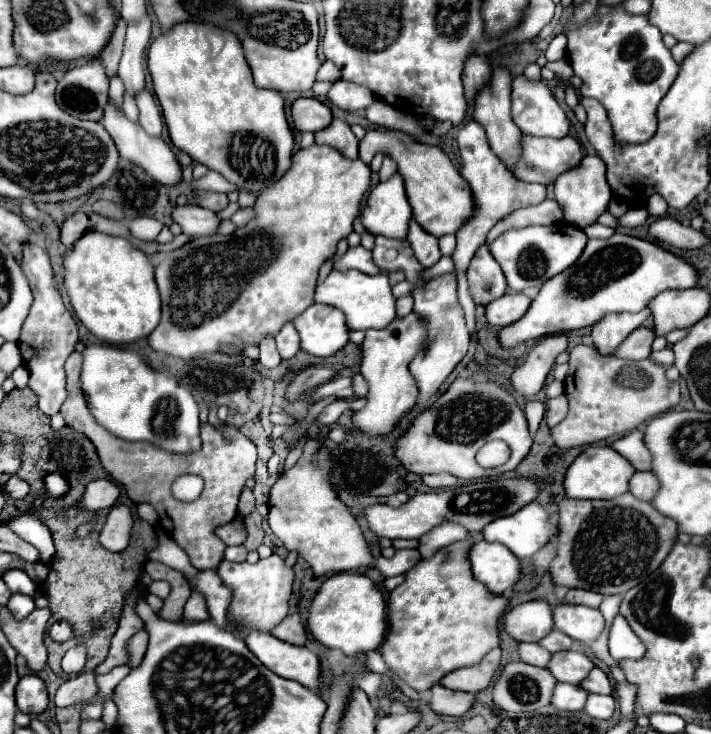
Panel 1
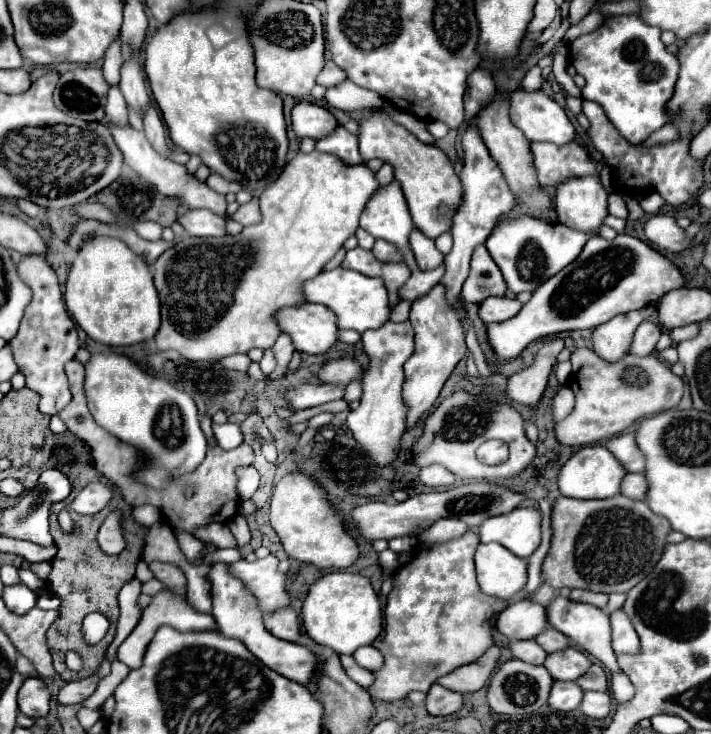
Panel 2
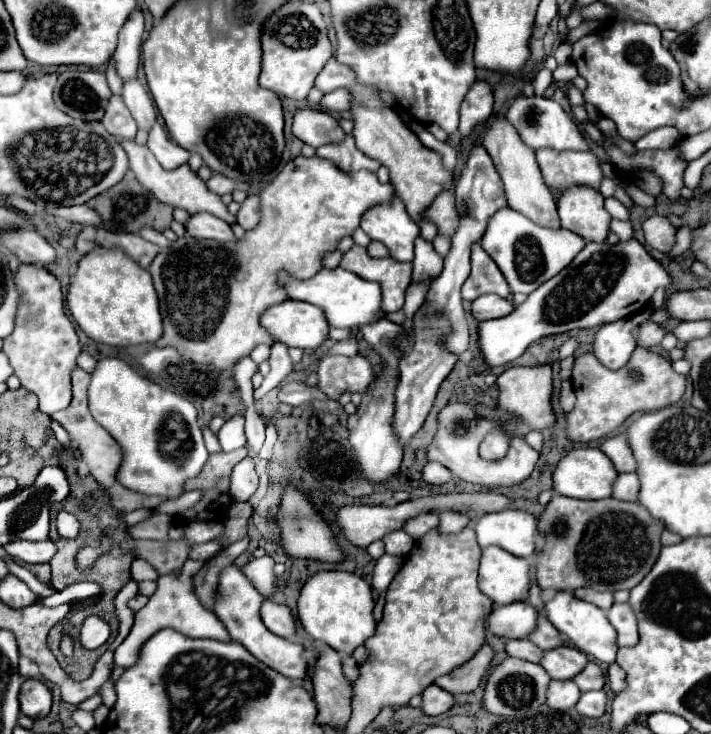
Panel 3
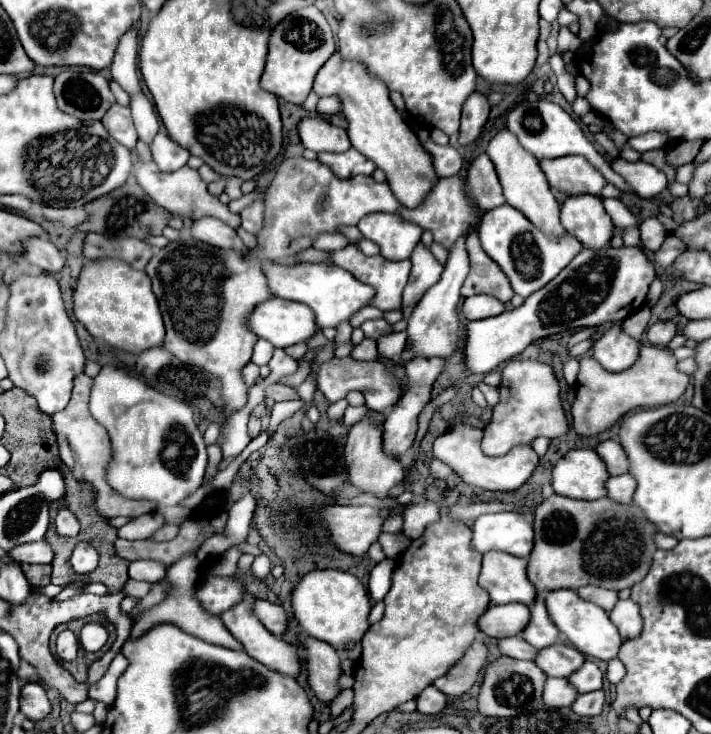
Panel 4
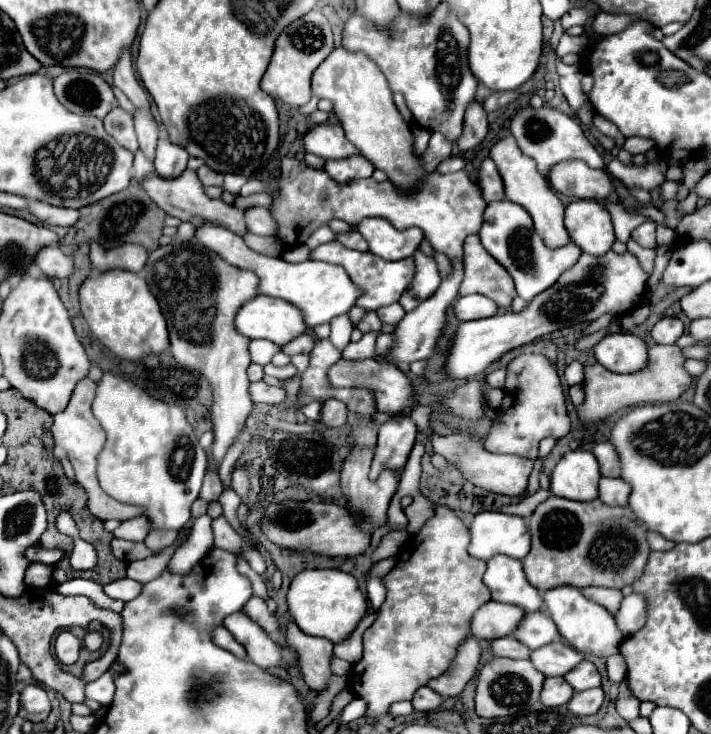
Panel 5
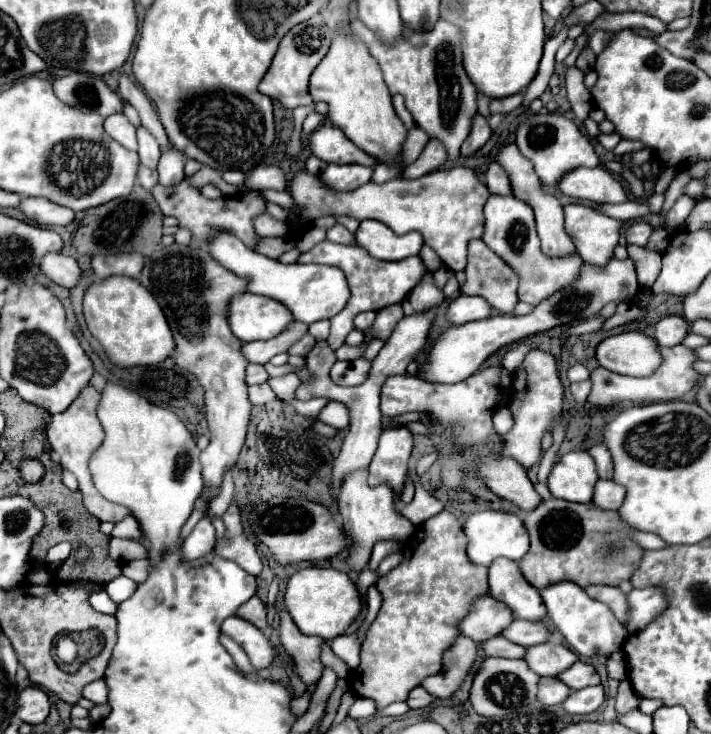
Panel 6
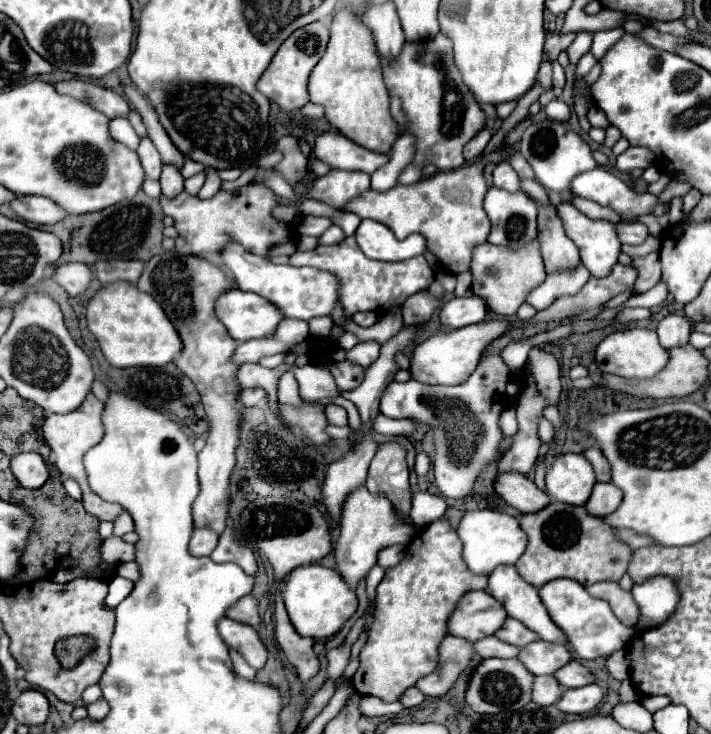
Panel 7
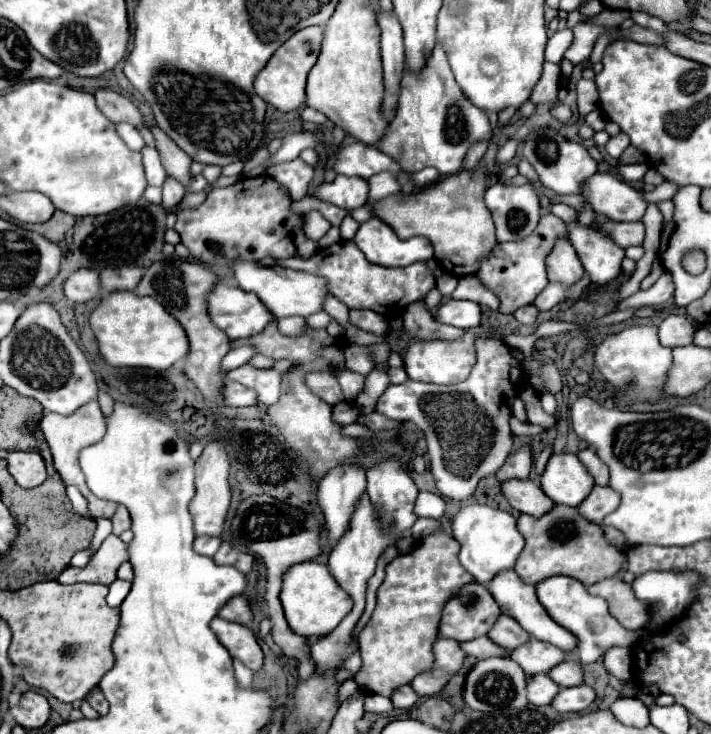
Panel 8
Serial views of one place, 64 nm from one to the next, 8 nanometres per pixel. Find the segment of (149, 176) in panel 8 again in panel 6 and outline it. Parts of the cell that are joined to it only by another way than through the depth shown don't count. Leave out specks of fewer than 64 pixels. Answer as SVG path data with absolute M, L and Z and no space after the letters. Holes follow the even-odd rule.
M142 126L138 128L138 156L140 156L140 164L156 170L158 168L158 160L160 160L160 148L156 146L156 140L152 138L152 134L148 134L146 130L142 130Z

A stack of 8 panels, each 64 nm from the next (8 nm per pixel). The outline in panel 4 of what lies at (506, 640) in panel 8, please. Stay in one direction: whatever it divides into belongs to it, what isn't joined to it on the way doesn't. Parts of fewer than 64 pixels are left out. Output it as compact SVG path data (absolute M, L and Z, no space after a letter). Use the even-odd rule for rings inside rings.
M538 598L534 608L532 608L532 618L530 618L528 626L520 632L520 636L528 644L532 644L534 648L540 650L540 648L546 648L558 640L558 636L554 638L554 632L556 632L556 628L554 628L554 622L550 620L550 616L546 612L544 600Z

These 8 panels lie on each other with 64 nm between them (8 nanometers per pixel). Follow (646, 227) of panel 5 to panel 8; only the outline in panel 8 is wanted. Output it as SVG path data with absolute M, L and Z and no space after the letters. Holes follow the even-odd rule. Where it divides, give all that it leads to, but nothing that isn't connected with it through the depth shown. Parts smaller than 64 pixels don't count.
M602 222L602 224L594 224L598 230L606 232L608 236L612 236L612 240L620 246L620 248L628 248L628 246L640 246L644 240L644 224L642 222Z

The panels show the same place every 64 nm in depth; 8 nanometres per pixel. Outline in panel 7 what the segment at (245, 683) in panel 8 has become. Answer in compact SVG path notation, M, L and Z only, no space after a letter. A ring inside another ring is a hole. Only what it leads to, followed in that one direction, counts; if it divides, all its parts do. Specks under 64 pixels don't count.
M230 650L230 656L232 656L234 672L236 672L240 678L244 678L244 680L254 680L254 674L256 674L256 670L252 670L252 666L248 666L248 664L246 664L246 660L244 660L244 658L242 658L238 652Z

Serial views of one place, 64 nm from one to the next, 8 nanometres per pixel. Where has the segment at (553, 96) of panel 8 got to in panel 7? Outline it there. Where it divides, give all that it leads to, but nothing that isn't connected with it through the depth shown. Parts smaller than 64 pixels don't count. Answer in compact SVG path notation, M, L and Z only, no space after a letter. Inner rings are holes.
M542 62L540 74L538 74L538 84L540 84L542 92L552 90L552 64L550 62Z

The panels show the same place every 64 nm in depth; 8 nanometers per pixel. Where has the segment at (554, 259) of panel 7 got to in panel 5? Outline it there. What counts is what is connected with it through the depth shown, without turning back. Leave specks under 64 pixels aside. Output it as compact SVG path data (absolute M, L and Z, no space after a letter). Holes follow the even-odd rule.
M504 138L504 140L496 142L494 148L490 150L490 158L496 162L496 166L504 178L506 198L528 210L528 214L534 220L534 228L540 234L540 238L544 240L544 244L548 248L562 248L562 246L570 244L570 236L564 230L564 206L562 206L560 198L550 190L548 180L538 174L536 162L532 162L532 158L528 158L520 152L520 148L516 146L516 140Z

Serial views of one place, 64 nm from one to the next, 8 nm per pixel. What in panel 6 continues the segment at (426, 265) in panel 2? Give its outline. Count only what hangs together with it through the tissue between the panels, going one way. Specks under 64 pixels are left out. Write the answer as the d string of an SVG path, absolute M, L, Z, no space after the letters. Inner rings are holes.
M428 274L428 278L424 278L424 282L420 282L420 286L416 286L416 290L412 290L412 294L408 294L408 298L404 298L402 308L406 316L412 314L422 314L428 312L436 306L440 306L444 302L444 294L442 290L438 290L432 282L432 274Z

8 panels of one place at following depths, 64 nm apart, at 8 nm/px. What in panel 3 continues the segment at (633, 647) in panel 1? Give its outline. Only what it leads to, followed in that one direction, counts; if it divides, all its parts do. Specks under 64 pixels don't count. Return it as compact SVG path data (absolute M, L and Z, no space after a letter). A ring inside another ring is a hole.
M628 602L614 604L608 610L608 620L618 632L618 646L634 646L638 642L638 622L632 606Z

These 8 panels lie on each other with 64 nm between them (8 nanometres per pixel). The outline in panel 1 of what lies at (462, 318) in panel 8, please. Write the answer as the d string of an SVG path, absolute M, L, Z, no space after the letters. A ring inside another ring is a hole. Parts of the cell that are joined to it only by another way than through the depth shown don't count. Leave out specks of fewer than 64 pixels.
M504 294L498 300L492 300L486 304L486 320L492 326L508 326L524 316L524 310L528 310L530 298L524 294Z

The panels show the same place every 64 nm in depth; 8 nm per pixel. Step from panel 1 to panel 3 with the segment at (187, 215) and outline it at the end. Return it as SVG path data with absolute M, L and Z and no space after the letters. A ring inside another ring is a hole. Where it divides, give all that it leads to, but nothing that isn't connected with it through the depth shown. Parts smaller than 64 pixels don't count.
M194 214L186 222L186 230L192 238L206 238L206 240L218 240L218 242L236 242L236 236L224 220L212 216L212 214Z

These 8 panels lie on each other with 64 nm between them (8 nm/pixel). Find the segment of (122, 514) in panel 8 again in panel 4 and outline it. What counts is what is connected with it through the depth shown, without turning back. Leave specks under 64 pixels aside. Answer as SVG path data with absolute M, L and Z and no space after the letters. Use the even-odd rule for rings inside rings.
M144 514L140 518L130 520L128 524L124 524L122 528L118 528L118 536L126 538L126 540L146 540L154 534L154 530L164 526L164 518L158 514Z

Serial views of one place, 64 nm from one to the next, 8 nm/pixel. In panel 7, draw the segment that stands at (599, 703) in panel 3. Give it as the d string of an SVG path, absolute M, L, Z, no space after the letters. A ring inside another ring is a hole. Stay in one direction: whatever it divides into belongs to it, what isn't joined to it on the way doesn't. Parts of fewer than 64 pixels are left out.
M588 684L588 686L582 686L582 688L566 690L560 696L560 700L556 702L556 706L562 712L568 712L568 714L586 714L586 712L590 712L598 706L602 696L604 696L604 690L600 686Z

